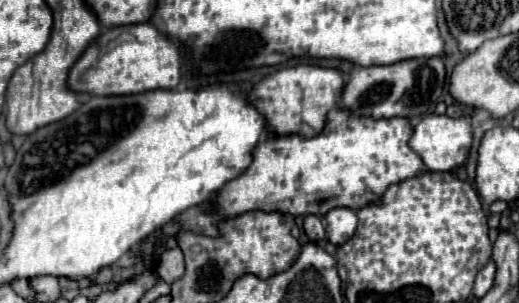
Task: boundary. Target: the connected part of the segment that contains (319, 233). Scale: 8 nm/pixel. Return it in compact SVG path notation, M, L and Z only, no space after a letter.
M306 216L304 218L304 234L308 236L310 242L322 242L326 240L326 234L324 234L324 224L318 216Z

